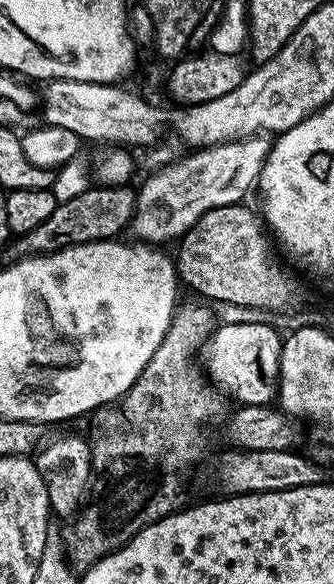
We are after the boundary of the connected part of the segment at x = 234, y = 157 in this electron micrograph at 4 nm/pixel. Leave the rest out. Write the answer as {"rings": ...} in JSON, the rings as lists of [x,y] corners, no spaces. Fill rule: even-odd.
{"rings":[[[266,134],[243,136],[229,144],[191,151],[183,160],[174,158],[161,165],[137,189],[136,210],[129,226],[133,239],[151,246],[166,246],[169,240],[182,237],[208,210],[243,203],[258,183],[271,143]]]}

